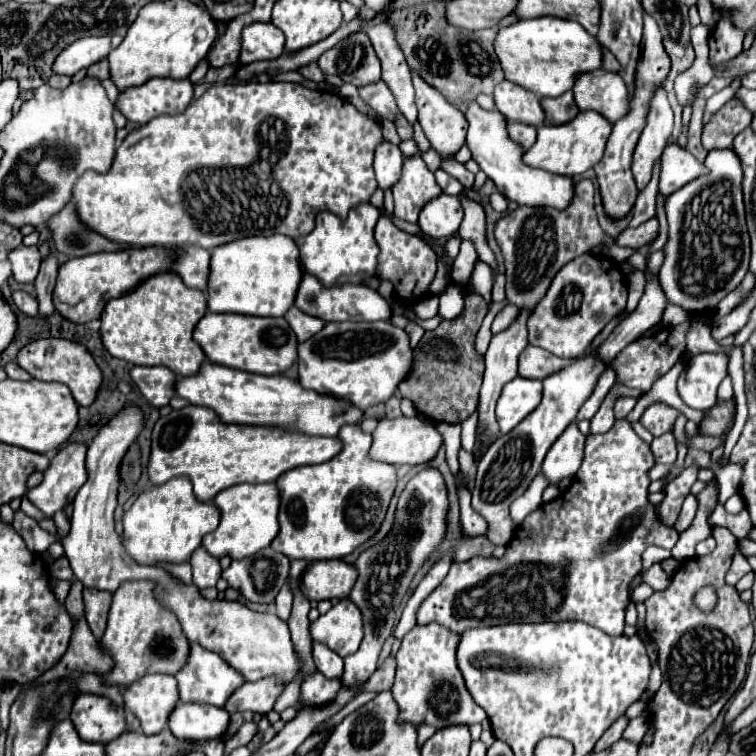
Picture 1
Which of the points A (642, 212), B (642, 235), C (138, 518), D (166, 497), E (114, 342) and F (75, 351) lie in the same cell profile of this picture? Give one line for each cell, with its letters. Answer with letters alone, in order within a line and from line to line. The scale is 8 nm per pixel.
A
B
C D
E
F

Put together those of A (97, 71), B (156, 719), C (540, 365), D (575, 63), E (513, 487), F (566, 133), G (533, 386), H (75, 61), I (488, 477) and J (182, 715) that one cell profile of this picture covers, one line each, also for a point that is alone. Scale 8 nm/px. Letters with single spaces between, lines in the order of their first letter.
A
B
C
D
E I
F
G
H
J

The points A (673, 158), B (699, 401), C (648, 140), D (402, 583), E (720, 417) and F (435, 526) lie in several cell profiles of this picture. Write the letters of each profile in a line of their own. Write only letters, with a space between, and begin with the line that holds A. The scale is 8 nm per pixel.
A
B
C
D F
E

